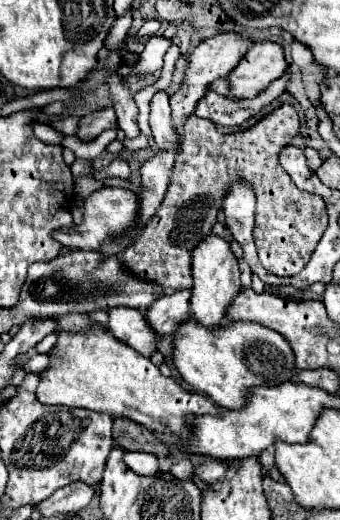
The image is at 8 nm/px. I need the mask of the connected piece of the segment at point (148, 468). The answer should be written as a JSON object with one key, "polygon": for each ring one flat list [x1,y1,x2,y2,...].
{"polygon":[[126,452,124,464,140,476,154,476,158,472,158,458,144,452]]}

